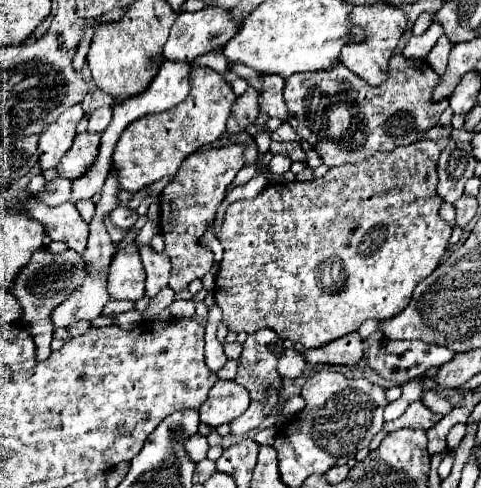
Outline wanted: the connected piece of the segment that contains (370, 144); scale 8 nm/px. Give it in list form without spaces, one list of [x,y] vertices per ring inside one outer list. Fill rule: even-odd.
[[[395,55],[389,59],[391,71],[389,79],[381,85],[369,85],[355,73],[351,73],[345,65],[337,63],[325,71],[311,73],[295,73],[285,81],[285,103],[289,109],[289,125],[295,133],[305,139],[321,157],[327,167],[337,167],[345,163],[359,163],[371,157],[375,151],[393,151],[399,145],[415,143],[431,125],[439,121],[439,115],[449,107],[449,99],[433,101],[433,89],[439,83],[439,75],[423,61],[423,59],[405,59],[403,55]]]

